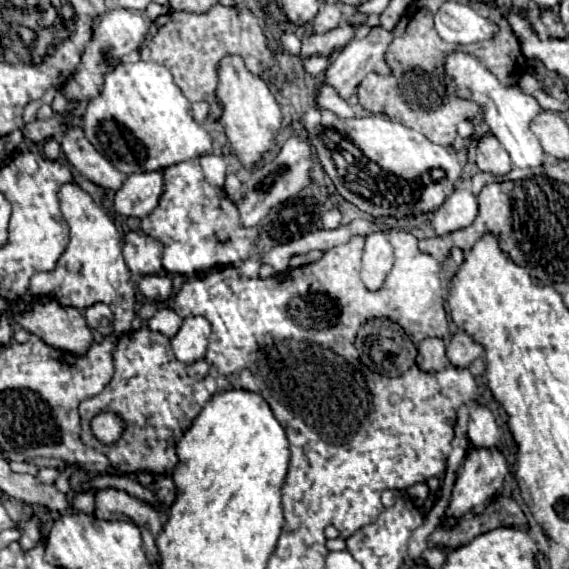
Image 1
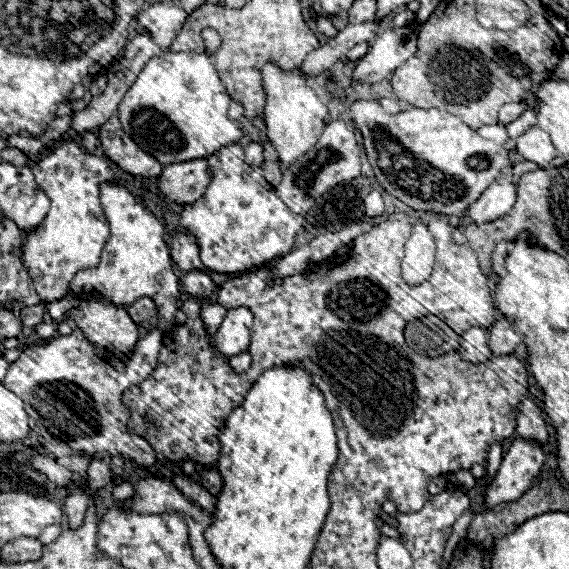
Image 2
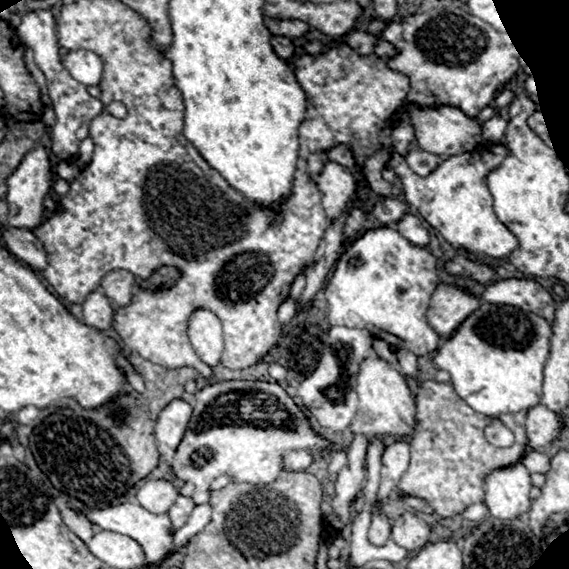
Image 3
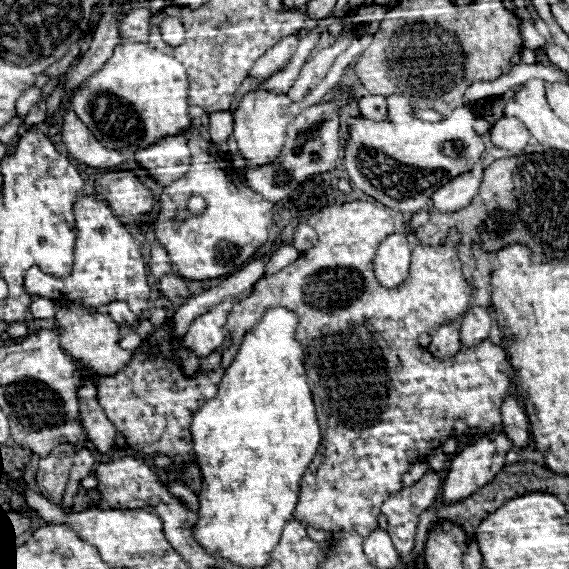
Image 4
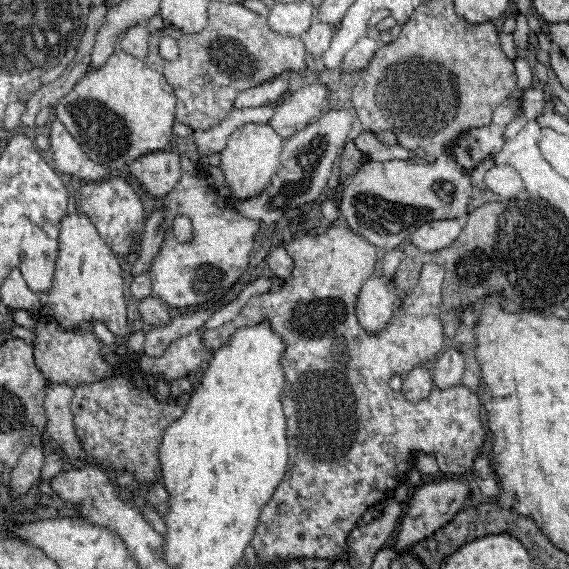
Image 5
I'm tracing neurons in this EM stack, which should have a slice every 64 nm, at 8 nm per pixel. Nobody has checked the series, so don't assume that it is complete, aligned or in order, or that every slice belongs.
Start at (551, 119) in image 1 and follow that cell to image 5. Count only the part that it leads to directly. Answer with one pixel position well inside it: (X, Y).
(567, 158)

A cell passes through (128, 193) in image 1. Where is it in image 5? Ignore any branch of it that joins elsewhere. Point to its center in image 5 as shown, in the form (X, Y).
(159, 173)

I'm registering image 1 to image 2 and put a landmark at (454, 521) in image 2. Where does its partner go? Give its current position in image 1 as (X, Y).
(408, 535)

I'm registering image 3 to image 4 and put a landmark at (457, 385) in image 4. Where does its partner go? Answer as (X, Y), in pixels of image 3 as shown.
(86, 248)

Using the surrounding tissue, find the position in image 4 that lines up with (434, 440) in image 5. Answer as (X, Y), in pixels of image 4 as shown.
(465, 401)

